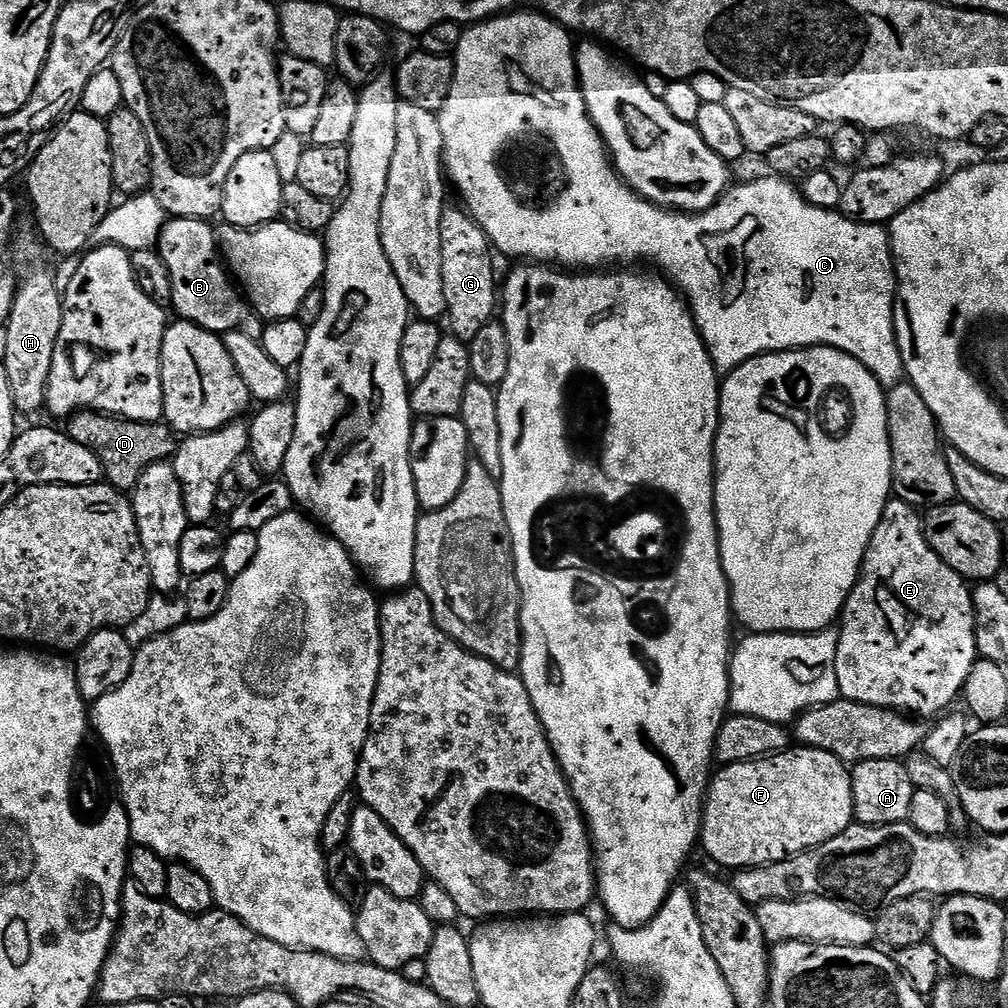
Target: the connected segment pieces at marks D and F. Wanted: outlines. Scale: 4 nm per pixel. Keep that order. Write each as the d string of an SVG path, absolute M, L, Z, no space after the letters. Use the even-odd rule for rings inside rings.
M81 410L67 421L66 431L74 442L94 450L104 464L104 480L113 488L131 490L138 478L150 466L165 463L178 447L177 437L167 423L143 424L137 420L122 420L118 416L105 416L103 412Z
M793 747L786 752L778 752L774 756L766 756L758 760L747 760L737 764L725 764L713 775L708 794L704 798L704 814L700 817L699 847L704 847L704 852L716 864L731 870L743 870L746 868L761 868L767 864L777 864L786 858L796 856L799 852L805 852L811 848L822 846L822 842L830 842L838 834L842 834L854 823L852 814L852 774L849 765L839 760L834 754L826 754L826 750L817 748Z

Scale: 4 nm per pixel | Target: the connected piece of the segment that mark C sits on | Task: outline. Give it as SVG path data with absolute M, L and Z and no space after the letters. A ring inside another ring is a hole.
M515 10L502 16L495 16L492 20L485 20L482 24L474 24L464 28L464 37L458 42L458 50L454 57L456 69L454 70L454 82L450 86L450 94L446 98L446 102L440 108L438 113L440 118L440 129L442 130L442 138L444 139L444 166L446 169L447 179L454 187L460 191L463 207L469 216L474 217L478 222L478 226L488 235L488 243L497 253L501 252L504 256L517 256L515 259L520 262L539 262L545 266L559 266L564 270L604 270L609 266L632 266L635 260L645 260L648 264L653 264L653 269L659 270L675 287L678 289L681 297L686 301L692 310L692 317L696 319L696 329L700 331L700 336L704 340L704 345L708 347L708 353L712 359L712 364L716 368L717 373L727 374L735 370L738 366L742 366L747 360L754 359L755 356L762 356L765 352L790 352L798 348L814 348L818 344L825 344L831 348L842 350L846 354L850 354L854 358L858 358L858 362L862 362L862 366L866 366L866 370L870 370L870 374L874 374L874 378L886 390L905 383L904 363L902 362L902 354L898 350L898 342L896 341L896 318L898 315L898 281L896 278L896 266L892 263L892 242L890 232L885 225L882 224L859 224L850 218L841 216L839 211L831 208L819 208L811 204L805 198L803 191L795 183L782 180L778 176L771 174L765 175L765 180L752 180L749 184L740 184L729 187L724 193L724 197L714 206L710 206L710 210L705 212L674 212L671 208L660 208L657 204L652 204L649 200L643 200L637 192L633 192L619 176L616 175L616 169L610 163L608 149L604 147L604 141L601 140L598 130L594 126L594 122L588 117L586 110L586 102L582 98L582 90L580 89L580 81L576 79L576 48L572 44L573 37L568 29L563 28L558 22L554 22L551 18L544 15L539 10ZM508 133L501 144L497 144L500 136ZM509 204L512 209L506 210Z

